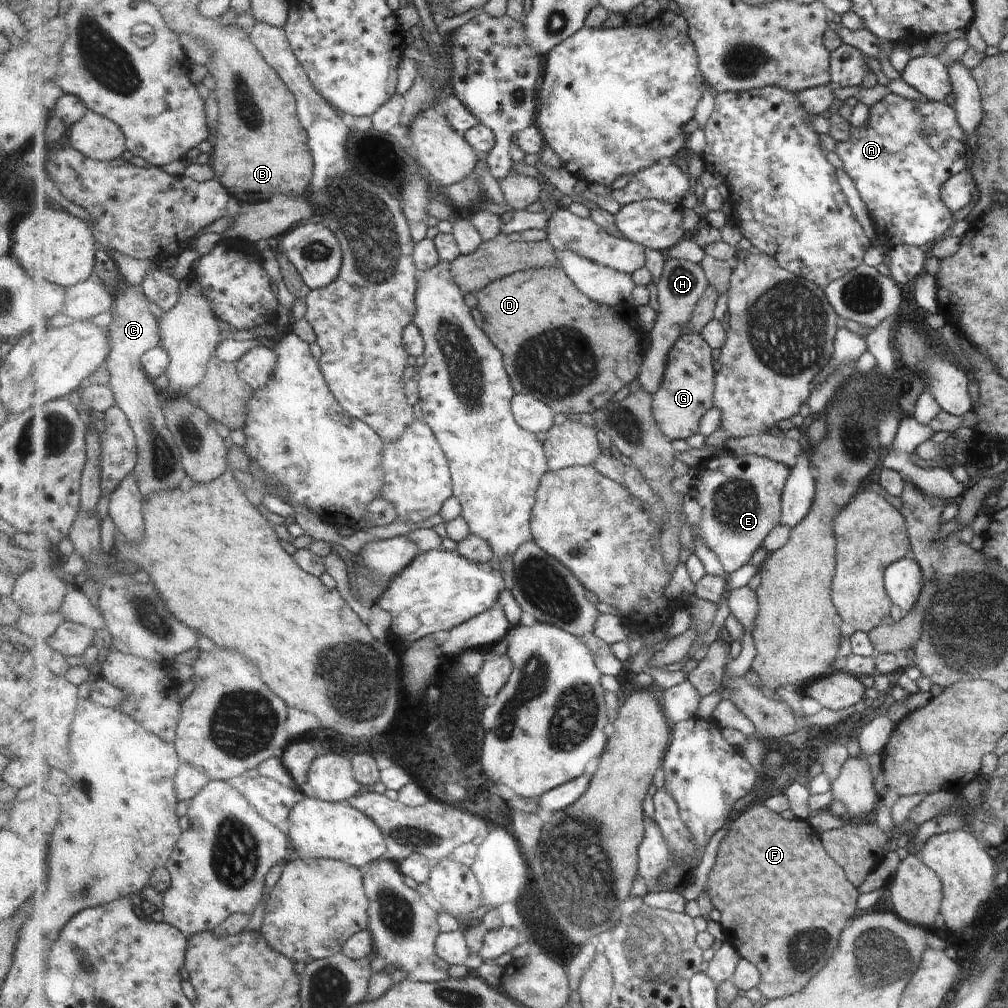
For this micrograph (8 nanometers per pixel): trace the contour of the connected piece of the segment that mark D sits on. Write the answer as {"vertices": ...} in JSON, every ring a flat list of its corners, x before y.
{"vertices":[[561,267,530,268,514,272,486,286,483,291,477,293,477,298,478,308,483,314,484,330,490,334,492,343,504,353,505,370,512,380,513,388,517,393,530,394,541,402,545,402,556,413,565,412,571,414,572,417,578,417,581,413,596,413,598,410,603,410,619,392,626,391,628,384,640,375,644,364,645,332,642,329,639,330,637,326,631,326,629,318,624,314,624,308,599,304,583,294]]}

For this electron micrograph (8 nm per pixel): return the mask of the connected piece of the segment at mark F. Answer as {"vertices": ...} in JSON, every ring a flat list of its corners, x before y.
{"vertices":[[753,806,743,811,733,822,730,823,728,833,721,840,713,869,709,873,707,880,707,890,710,892,716,908,720,914,721,930,728,940,739,952,743,959,749,960,760,970,762,982,757,986,758,990,769,1000,775,1000,789,996,803,990,808,986,808,982,825,966,825,961,829,960,837,950,839,932,849,926,847,922,855,914,855,898,857,890,847,882,845,874,841,868,827,856,820,834,808,823,807,820,794,818,792,821,785,820,779,813,771,812,762,806]]}

